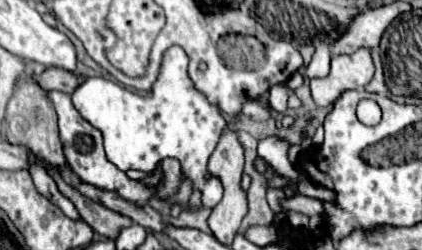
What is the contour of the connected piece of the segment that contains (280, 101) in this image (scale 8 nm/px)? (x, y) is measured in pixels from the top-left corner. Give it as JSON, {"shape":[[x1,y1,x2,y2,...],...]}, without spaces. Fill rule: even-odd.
{"shape":[[285,85,273,87,269,91,269,107,277,113,283,113,287,109,287,87]]}

